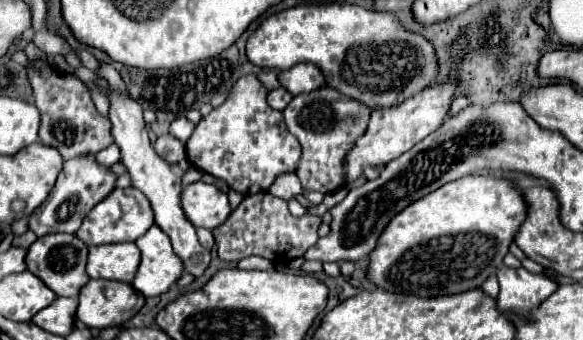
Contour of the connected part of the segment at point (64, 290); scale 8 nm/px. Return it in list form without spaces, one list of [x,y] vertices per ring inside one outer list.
[[[51,233],[45,237],[39,237],[27,251],[25,257],[27,269],[37,275],[51,291],[55,291],[61,297],[77,297],[81,287],[89,281],[89,275],[85,271],[87,265],[87,245],[77,239],[77,235],[67,233]]]

